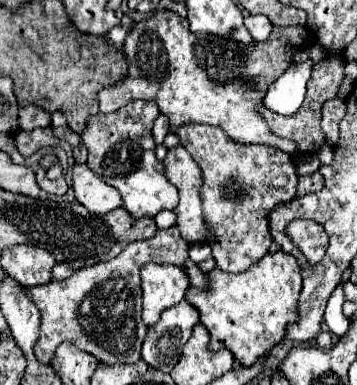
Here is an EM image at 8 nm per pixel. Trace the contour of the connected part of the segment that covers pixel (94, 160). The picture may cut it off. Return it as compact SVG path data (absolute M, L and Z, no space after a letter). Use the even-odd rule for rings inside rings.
M131 101L111 115L97 113L91 117L85 133L81 135L89 151L87 167L121 193L123 207L135 219L155 217L163 209L177 207L177 189L167 181L163 163L155 157L151 127L157 115L159 109L153 105L153 101Z

